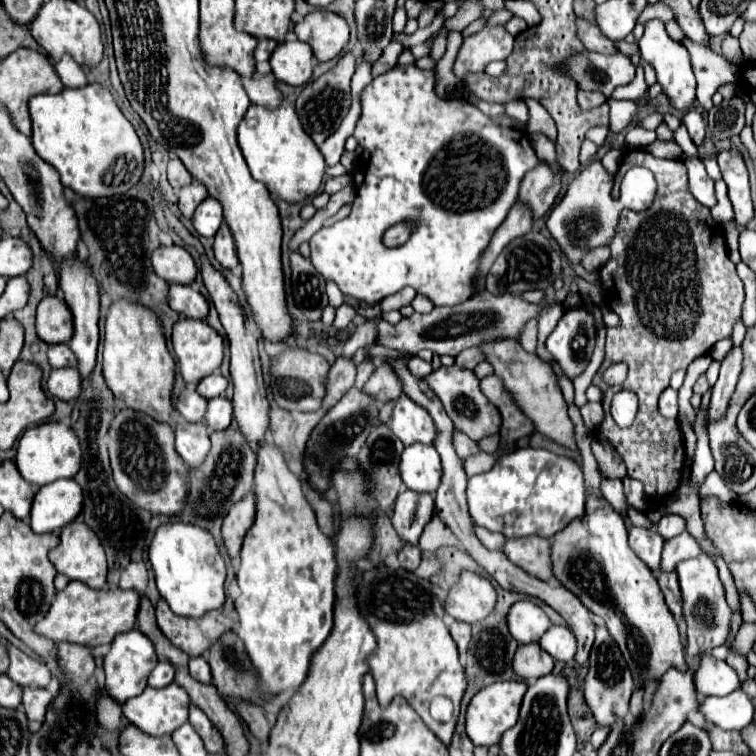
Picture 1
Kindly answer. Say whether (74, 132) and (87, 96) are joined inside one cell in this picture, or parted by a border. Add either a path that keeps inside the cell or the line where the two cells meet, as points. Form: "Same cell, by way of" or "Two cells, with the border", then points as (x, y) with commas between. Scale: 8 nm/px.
Same cell, by way of (92, 134)

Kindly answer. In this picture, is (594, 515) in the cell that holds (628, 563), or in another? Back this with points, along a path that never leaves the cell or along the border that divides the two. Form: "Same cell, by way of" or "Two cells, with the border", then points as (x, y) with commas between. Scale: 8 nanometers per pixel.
Same cell, by way of (621, 563)

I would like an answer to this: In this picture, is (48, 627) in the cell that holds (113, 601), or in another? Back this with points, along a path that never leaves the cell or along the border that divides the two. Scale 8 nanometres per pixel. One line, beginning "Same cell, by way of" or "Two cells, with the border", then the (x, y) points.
Same cell, by way of (68, 610)

